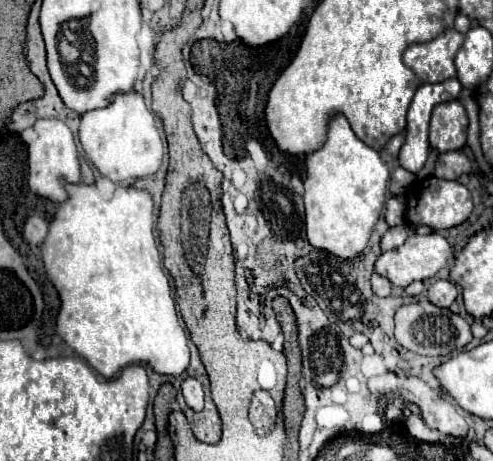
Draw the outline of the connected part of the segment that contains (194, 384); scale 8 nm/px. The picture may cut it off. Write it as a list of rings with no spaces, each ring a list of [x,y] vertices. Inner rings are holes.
[[[184,377],[182,381],[182,393],[184,393],[184,401],[192,411],[200,411],[204,409],[204,391],[200,381],[196,381],[196,377]]]

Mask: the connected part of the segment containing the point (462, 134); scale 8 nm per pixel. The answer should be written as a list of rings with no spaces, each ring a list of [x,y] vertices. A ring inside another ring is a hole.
[[[458,99],[434,107],[430,121],[430,147],[444,153],[466,145],[468,117]]]

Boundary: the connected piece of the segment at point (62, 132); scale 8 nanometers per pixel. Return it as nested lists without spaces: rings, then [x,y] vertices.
[[[38,119],[34,123],[34,131],[38,133],[38,139],[30,143],[28,147],[28,187],[50,201],[66,201],[66,191],[60,183],[60,179],[66,179],[68,183],[80,181],[80,165],[78,165],[78,149],[74,143],[74,135],[68,129],[68,125],[60,119]]]

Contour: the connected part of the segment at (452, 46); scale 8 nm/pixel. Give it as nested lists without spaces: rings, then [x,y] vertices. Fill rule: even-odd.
[[[456,29],[444,31],[430,43],[412,45],[404,51],[404,65],[408,65],[422,83],[440,83],[456,75],[454,55],[464,43],[464,35]]]

